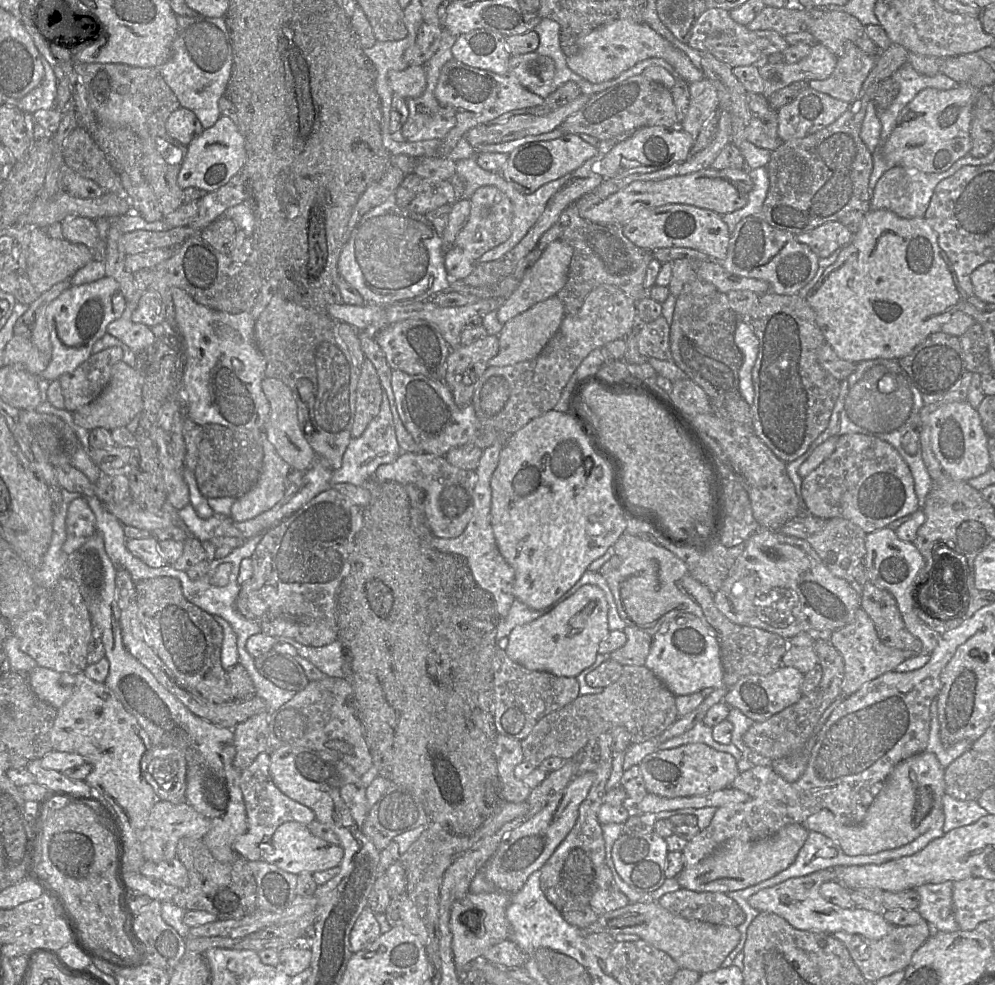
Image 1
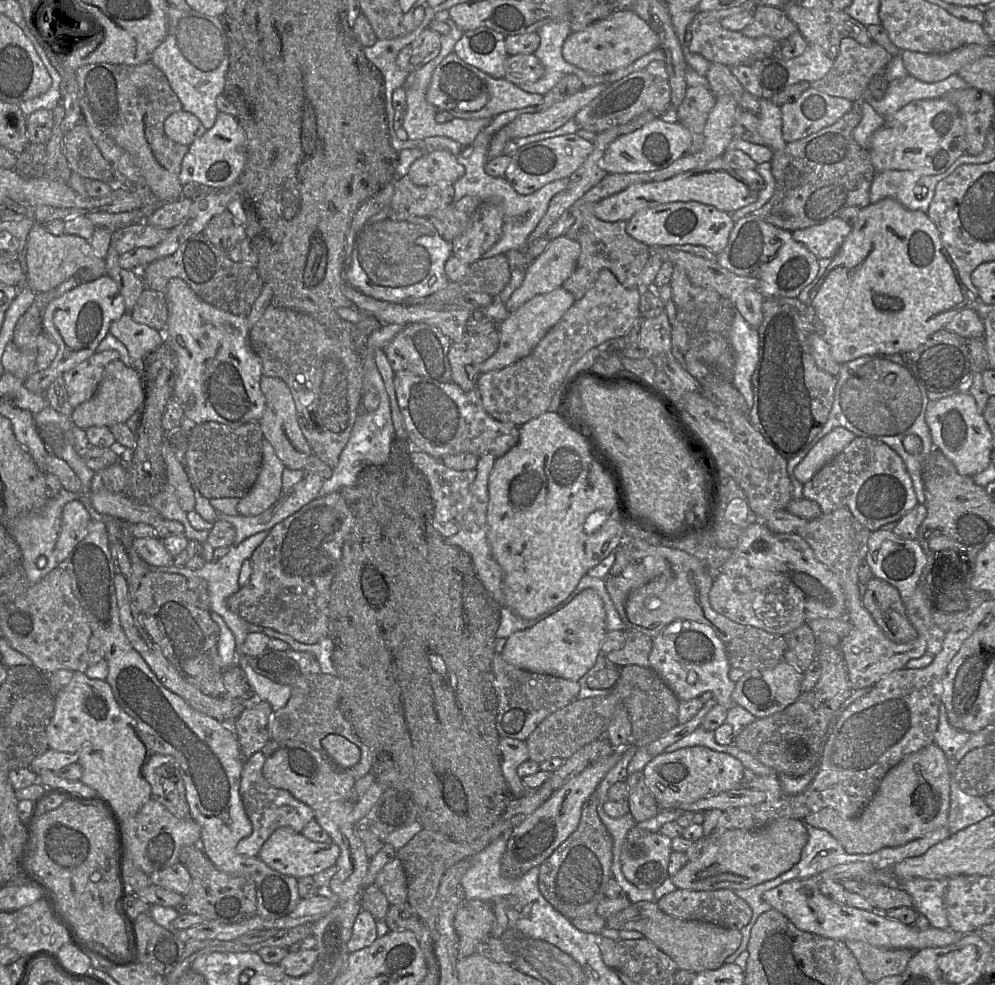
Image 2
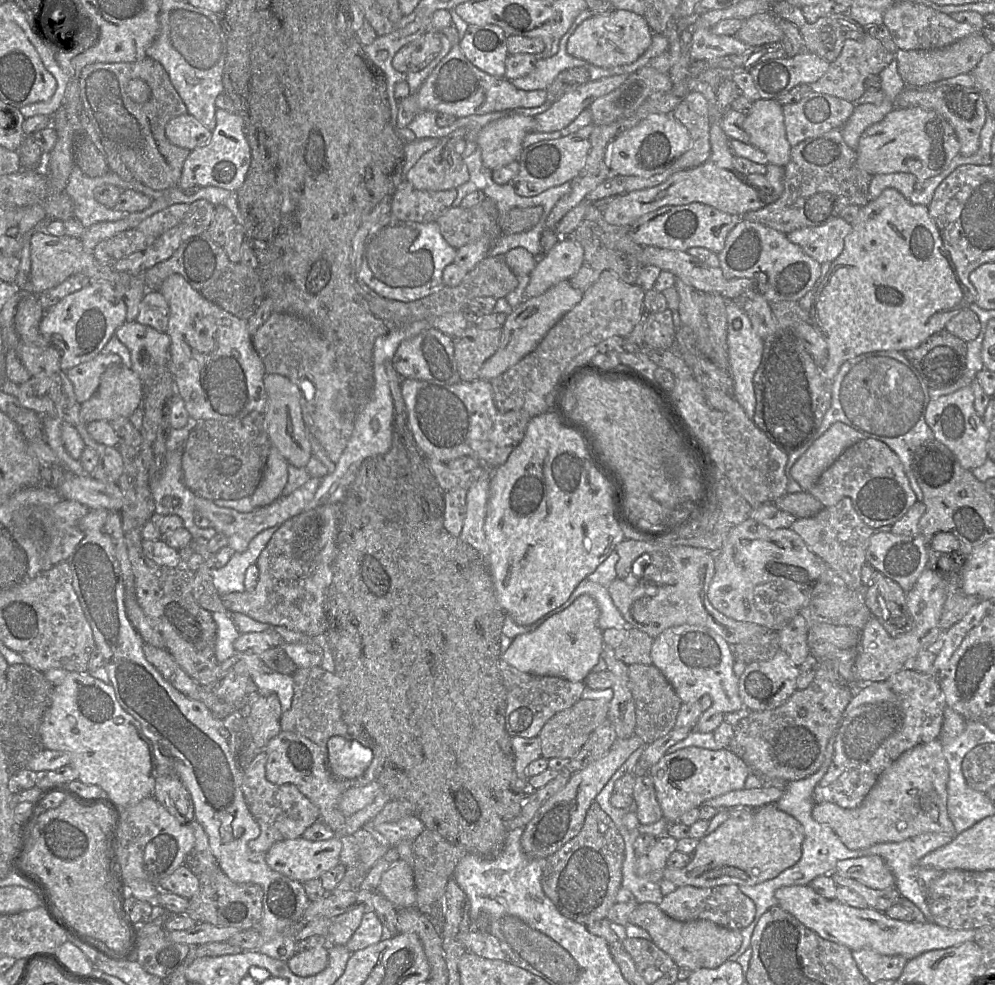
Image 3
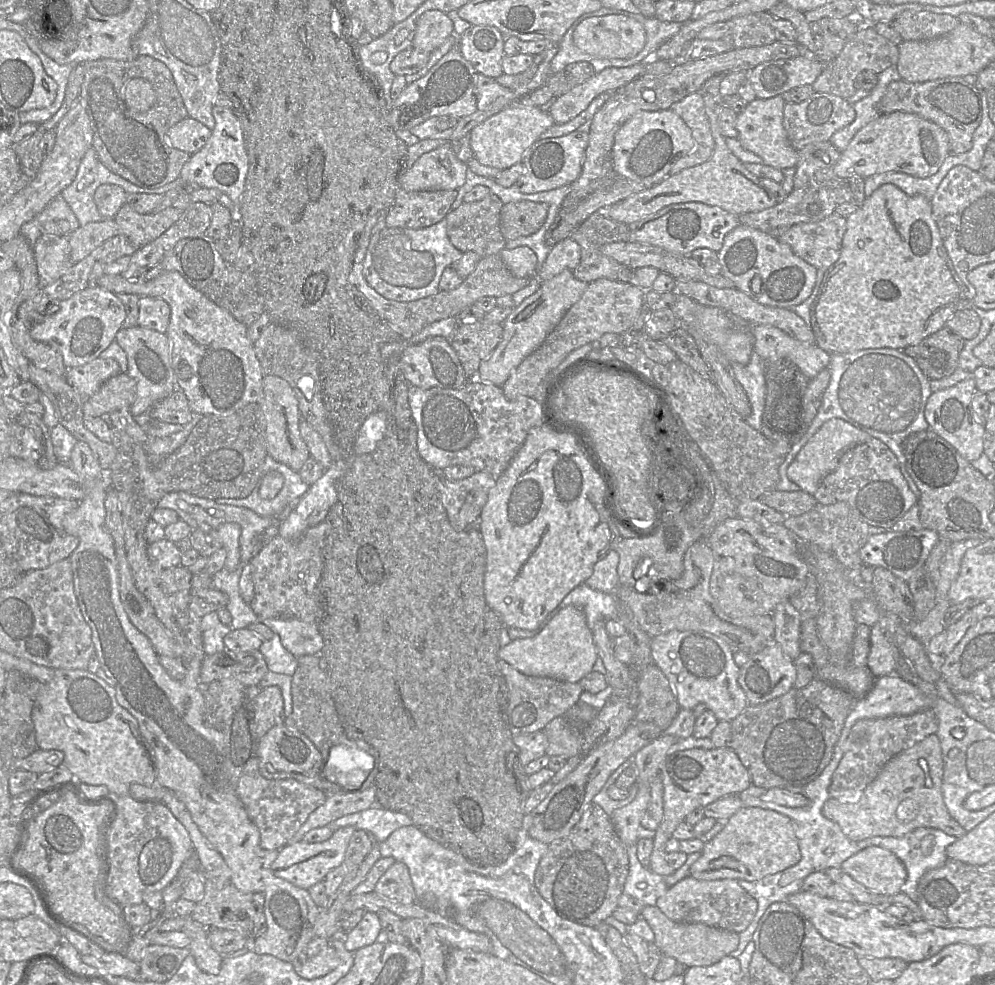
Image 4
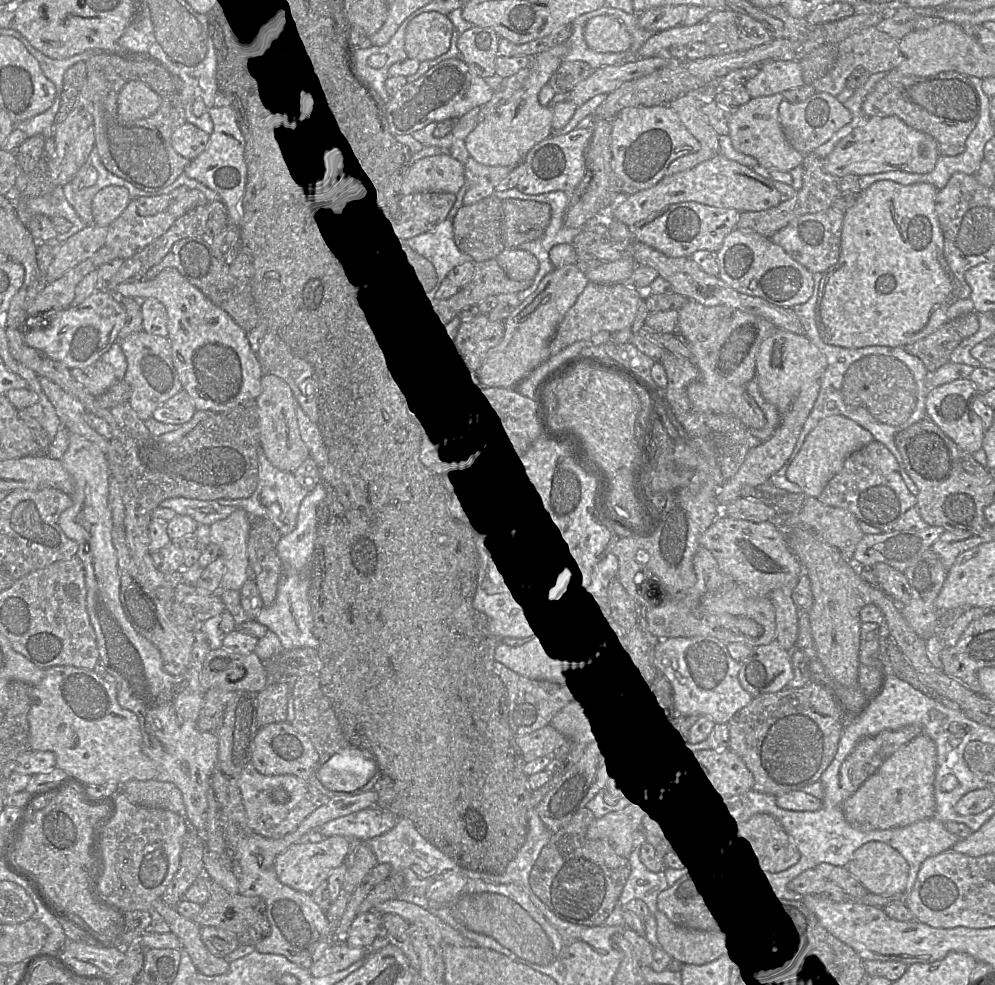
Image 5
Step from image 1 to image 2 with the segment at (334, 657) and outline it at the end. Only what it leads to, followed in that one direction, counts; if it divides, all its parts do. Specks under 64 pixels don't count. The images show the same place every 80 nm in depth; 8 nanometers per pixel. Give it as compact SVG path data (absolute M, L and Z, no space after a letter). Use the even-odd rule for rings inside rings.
M248 623L248 630L251 633L262 633L270 638L282 640L287 643L291 649L295 651L309 652L313 654L319 662L322 673L336 675L336 669L332 661L334 644L330 637L325 637L316 644L304 644L294 640L292 637L286 634L282 634L271 628L265 628Z

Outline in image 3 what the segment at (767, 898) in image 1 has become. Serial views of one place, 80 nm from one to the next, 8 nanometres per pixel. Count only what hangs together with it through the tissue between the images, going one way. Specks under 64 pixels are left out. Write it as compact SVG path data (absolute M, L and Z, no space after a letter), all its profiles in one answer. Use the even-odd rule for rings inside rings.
M878 855L841 860L834 872L855 879L872 889L896 888L891 870ZM810 885L783 886L775 891L778 905L793 915L805 927L823 939L848 947L850 950L870 949L882 955L901 955L908 960L920 954L973 941L975 930L952 930L934 922L905 922L891 919L871 907L849 906L836 899L817 894Z

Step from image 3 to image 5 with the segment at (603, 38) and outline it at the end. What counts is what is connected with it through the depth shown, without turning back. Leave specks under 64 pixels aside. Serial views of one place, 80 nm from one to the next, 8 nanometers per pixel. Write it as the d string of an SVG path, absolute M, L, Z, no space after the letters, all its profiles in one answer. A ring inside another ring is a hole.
M597 16L590 19L584 29L588 47L600 53L618 53L631 46L631 35L626 26L613 16Z

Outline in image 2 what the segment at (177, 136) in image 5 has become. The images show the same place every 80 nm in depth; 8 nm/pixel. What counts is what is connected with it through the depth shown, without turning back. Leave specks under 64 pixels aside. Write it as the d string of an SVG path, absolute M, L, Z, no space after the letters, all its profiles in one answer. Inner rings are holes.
M180 110L165 120L164 131L172 141L189 147L207 130L194 114Z

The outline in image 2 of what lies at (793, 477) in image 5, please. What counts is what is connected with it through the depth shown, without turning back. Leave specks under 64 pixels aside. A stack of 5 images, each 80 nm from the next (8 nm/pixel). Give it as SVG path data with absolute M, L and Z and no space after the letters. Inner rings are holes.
M836 427L824 436L794 468L794 475L805 484L827 463L840 454L856 435L844 427Z

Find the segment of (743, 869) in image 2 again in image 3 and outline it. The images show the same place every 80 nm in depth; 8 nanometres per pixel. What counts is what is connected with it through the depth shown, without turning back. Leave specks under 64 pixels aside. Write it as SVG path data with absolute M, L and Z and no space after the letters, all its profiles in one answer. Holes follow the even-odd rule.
M776 805L727 810L728 820L699 840L688 865L681 869L666 866L664 879L677 887L690 885L709 888L727 884L753 886L775 878L801 859L805 832L802 824L793 816L780 811Z

